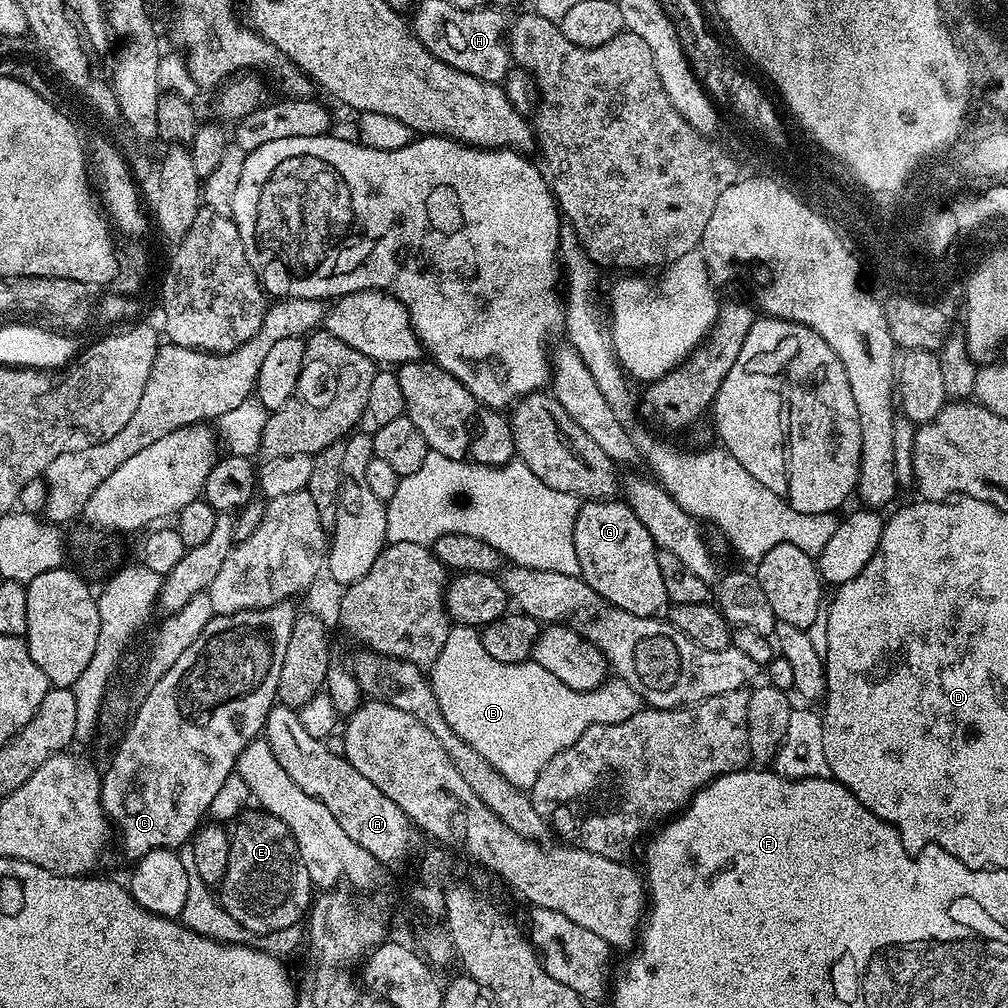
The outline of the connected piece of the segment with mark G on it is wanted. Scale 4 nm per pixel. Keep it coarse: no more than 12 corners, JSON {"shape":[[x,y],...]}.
{"shape":[[623,499],[576,509],[580,576],[605,605],[669,611],[658,551]]}

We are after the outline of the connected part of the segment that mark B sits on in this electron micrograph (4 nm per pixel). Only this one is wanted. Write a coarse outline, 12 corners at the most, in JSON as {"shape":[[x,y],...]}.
{"shape":[[452,628],[430,669],[439,710],[507,782],[530,790],[590,726],[642,707],[500,663]]}

